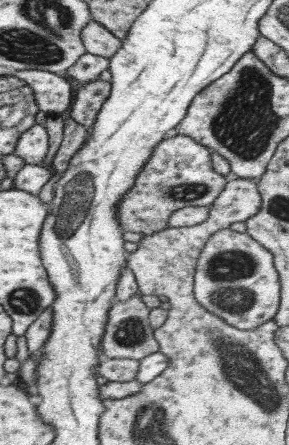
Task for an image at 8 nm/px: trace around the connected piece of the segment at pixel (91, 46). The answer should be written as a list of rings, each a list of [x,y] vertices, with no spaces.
[[[92,18],[85,28],[81,29],[81,40],[87,53],[108,59],[117,53],[123,41]]]

